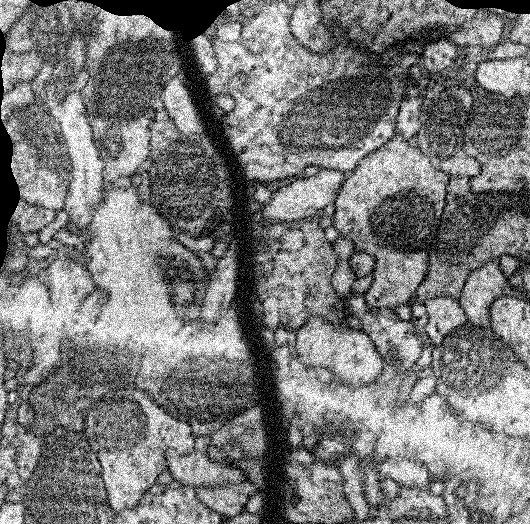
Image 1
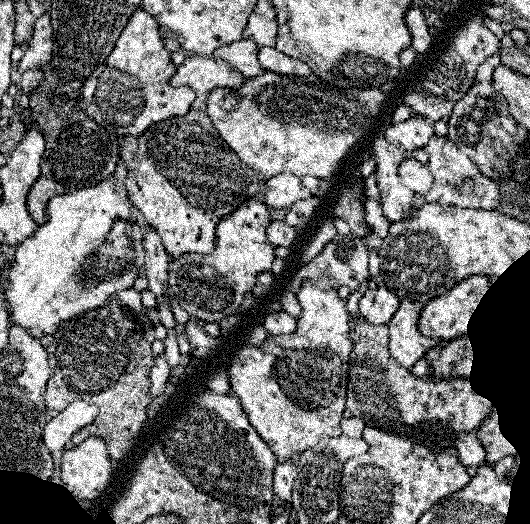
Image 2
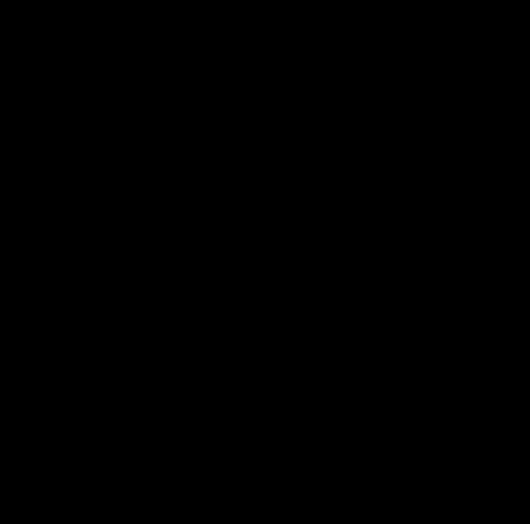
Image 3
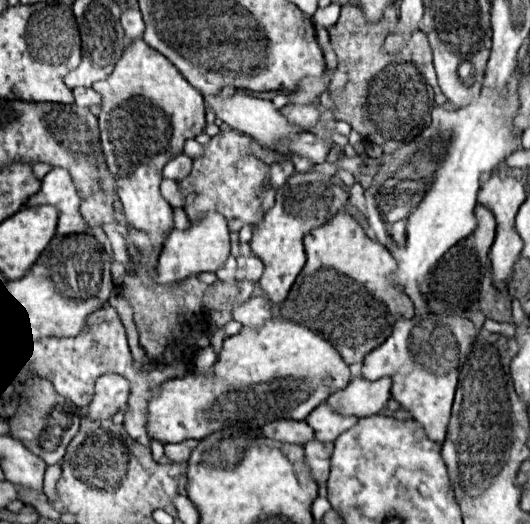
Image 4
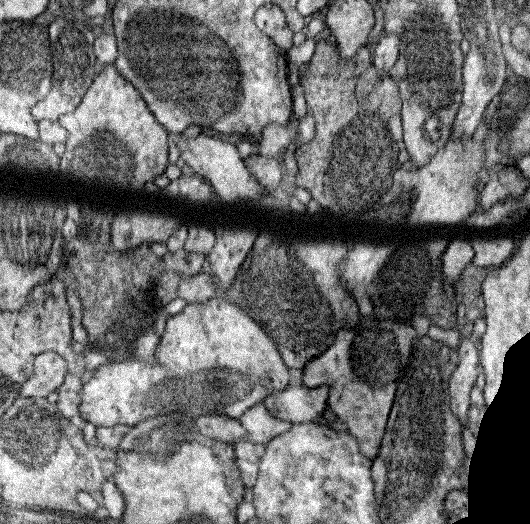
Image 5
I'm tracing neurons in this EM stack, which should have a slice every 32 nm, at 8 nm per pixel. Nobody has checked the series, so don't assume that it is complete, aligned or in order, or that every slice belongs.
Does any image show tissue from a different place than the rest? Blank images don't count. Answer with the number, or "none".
none

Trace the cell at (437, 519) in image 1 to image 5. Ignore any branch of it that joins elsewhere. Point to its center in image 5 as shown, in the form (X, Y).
(42, 461)

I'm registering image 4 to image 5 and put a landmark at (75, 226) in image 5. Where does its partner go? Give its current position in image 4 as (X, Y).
(123, 265)

